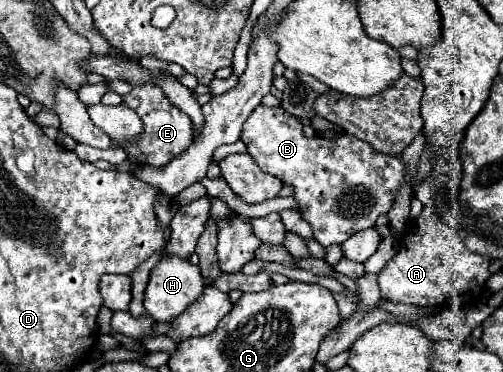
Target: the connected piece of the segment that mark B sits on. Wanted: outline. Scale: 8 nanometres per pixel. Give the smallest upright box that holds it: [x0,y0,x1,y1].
[241,105,407,249]

